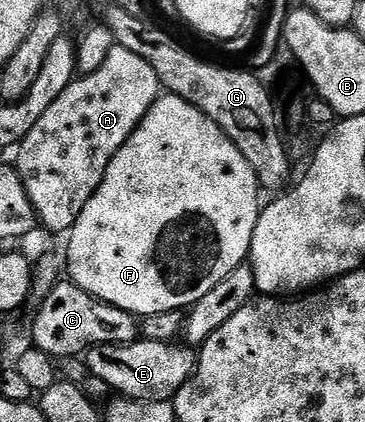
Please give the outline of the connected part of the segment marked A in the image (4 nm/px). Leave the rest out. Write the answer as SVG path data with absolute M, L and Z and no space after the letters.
M115 46L96 74L78 76L48 106L40 122L28 130L16 148L18 177L41 227L50 232L69 233L76 218L80 218L80 210L88 206L88 198L96 194L108 162L116 158L120 146L128 142L162 91L156 70L140 54Z

